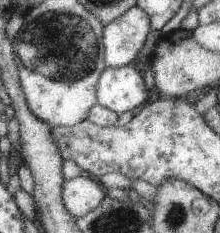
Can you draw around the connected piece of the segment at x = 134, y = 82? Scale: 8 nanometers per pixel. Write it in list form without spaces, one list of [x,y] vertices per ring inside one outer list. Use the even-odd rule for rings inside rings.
[[[133,63],[106,66],[97,83],[97,103],[117,114],[142,108],[151,94],[144,84],[143,73]]]

